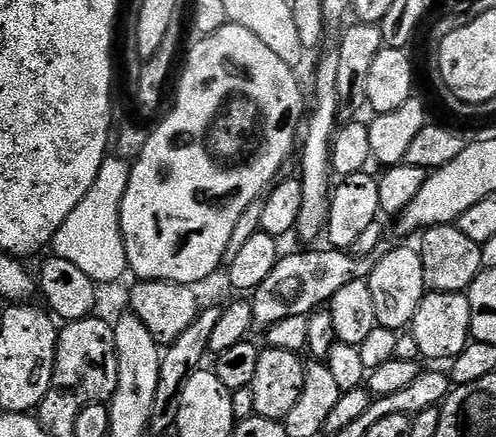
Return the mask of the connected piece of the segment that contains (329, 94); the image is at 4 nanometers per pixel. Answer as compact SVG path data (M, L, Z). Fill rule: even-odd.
M330 45L321 52L322 60L318 63L318 72L314 75L314 112L309 112L310 128L305 128L306 144L301 144L302 172L300 178L304 189L304 202L300 205L300 217L296 228L296 235L306 242L306 245L314 245L326 234L328 217L330 216L330 196L332 194L332 168L330 165L330 154L334 143L334 132L340 126L340 100L338 97L338 86L336 76L340 74L340 53L337 46ZM327 50L327 51L326 51ZM326 51L326 52L325 52Z

